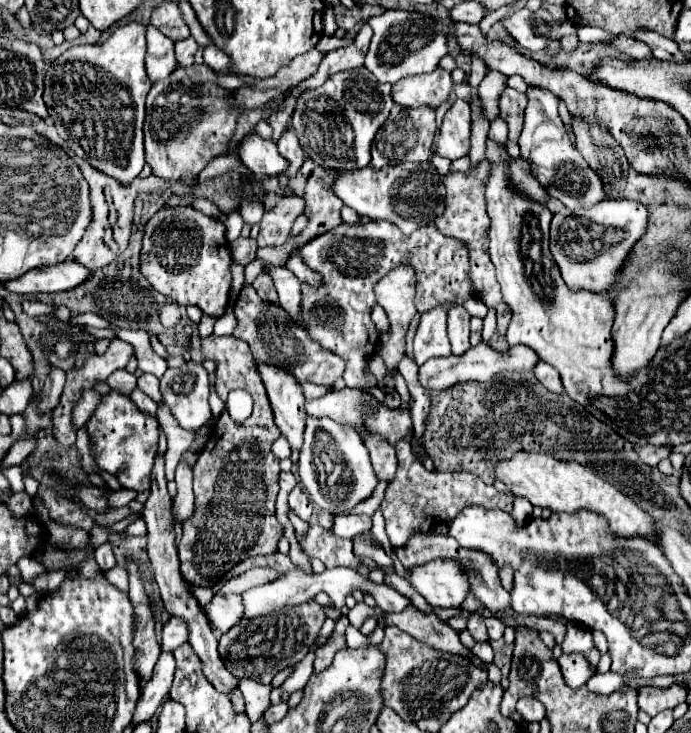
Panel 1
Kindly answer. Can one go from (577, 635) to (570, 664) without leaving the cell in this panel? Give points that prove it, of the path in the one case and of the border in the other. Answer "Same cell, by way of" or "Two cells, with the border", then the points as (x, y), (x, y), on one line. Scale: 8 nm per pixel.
Two cells, with the border (564, 654), (583, 655), (588, 660), (588, 663), (590, 664), (590, 669), (596, 671)

